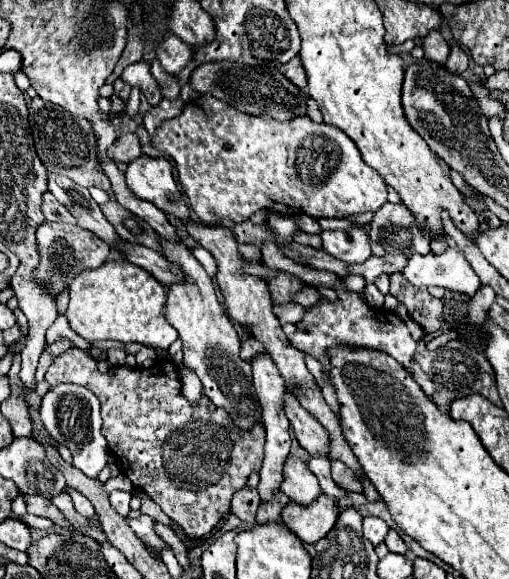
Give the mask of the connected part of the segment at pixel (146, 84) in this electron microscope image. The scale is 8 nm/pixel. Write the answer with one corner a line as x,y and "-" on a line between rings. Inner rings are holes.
135,62
135,64
129,64
123,74
121,74
121,80
131,84
131,86
137,86
149,104
157,104
161,102
161,92
159,92
159,86
157,86
157,80
151,76
151,70
149,70
149,64
147,62

